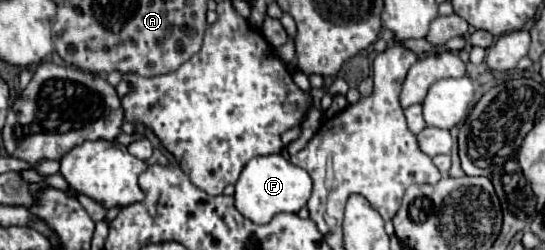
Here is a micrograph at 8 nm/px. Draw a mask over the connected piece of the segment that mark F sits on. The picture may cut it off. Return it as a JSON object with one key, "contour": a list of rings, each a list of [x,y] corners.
{"contour":[[[266,155],[258,159],[250,159],[236,183],[236,207],[238,211],[250,219],[252,223],[268,223],[278,213],[298,213],[312,193],[312,179],[302,169],[292,165],[282,155]]]}

